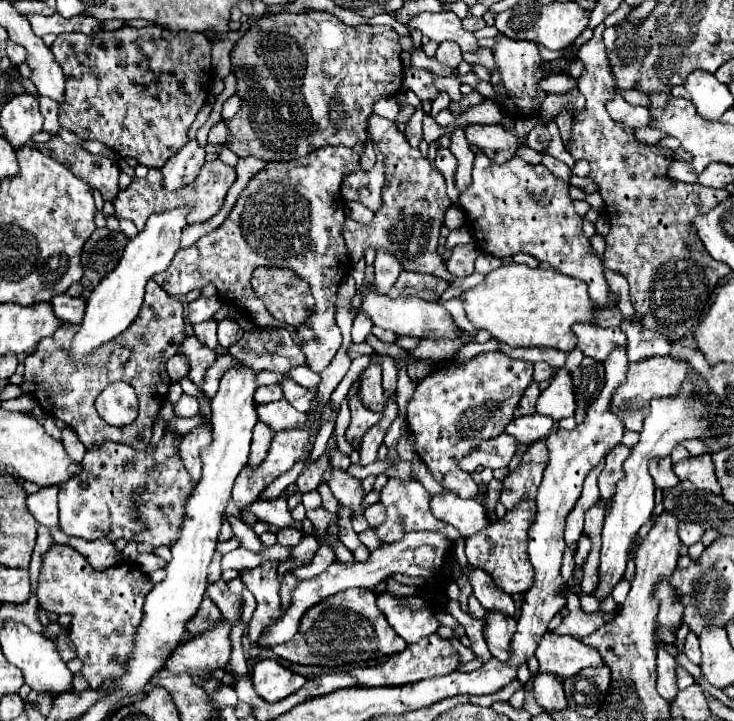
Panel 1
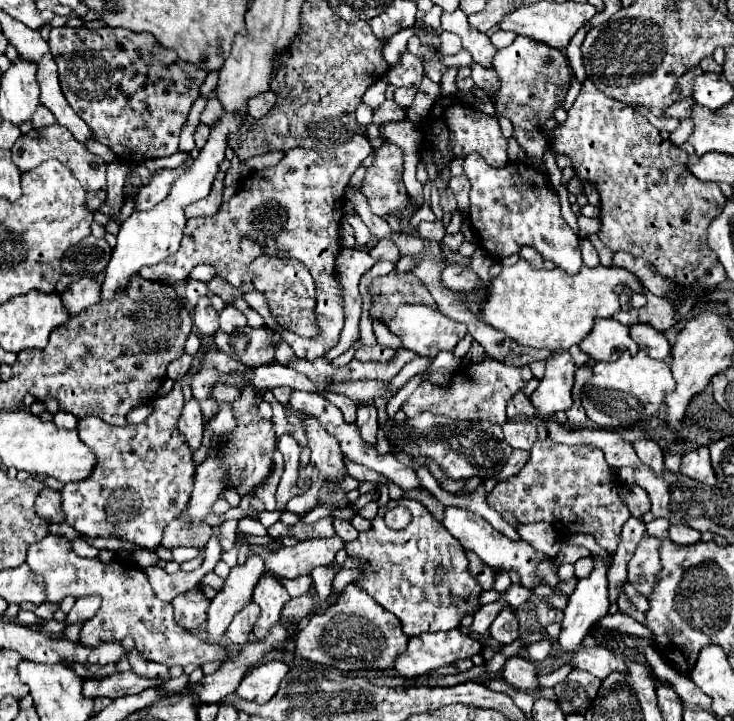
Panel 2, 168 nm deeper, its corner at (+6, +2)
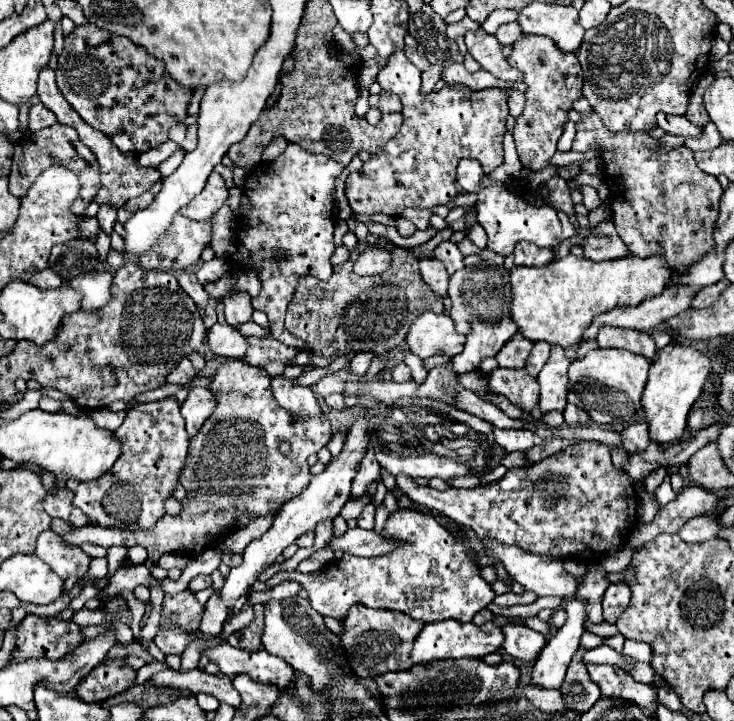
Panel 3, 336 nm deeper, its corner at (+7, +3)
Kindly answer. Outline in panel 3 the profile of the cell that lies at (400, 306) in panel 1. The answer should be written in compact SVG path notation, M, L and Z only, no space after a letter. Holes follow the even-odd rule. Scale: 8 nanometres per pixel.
M423 312L413 320L407 332L407 344L419 358L429 358L433 354L455 356L465 344L465 336L455 332L455 324L447 314Z

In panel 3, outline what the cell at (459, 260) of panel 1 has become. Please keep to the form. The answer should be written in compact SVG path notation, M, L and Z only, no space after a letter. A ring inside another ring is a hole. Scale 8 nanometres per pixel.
M487 266L487 284L483 284L483 288L469 288L467 280L471 276L471 270L473 268L463 268L449 278L449 298L451 298L449 316L455 322L457 332L463 332L467 336L463 352L451 358L453 370L457 374L475 370L485 356L495 356L501 350L501 346L517 332L517 326L509 314L511 302L509 270L499 266Z

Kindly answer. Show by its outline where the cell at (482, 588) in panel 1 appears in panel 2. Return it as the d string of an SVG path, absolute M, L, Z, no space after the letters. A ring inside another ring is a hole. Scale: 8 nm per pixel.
M510 607L502 609L502 613L494 619L494 623L490 625L490 633L502 645L510 645L510 643L514 643L520 637L518 619L514 617L514 613L512 613Z

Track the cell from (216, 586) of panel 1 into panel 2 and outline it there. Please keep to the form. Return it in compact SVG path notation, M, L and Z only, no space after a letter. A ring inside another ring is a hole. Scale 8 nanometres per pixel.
M256 603L246 605L246 609L242 609L242 613L238 613L234 617L234 621L230 623L230 627L226 631L228 641L232 641L234 645L244 645L248 641L258 617L260 617L260 607Z

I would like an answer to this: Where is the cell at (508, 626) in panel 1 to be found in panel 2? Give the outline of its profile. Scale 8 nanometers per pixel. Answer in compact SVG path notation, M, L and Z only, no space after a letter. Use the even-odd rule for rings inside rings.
M510 657L504 665L504 679L514 685L520 691L538 691L538 677L536 677L536 669L530 661L522 659L522 657Z

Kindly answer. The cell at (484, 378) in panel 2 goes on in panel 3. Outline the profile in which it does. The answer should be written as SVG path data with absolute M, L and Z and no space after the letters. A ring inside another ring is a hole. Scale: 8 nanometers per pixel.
M495 368L489 374L489 392L497 392L507 396L515 406L521 406L525 412L539 402L539 384L533 376L527 374L525 368Z

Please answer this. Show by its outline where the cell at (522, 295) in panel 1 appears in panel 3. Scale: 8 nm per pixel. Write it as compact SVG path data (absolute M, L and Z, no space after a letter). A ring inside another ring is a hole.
M569 254L543 268L515 266L511 270L511 316L527 340L545 340L569 348L583 338L585 328L589 328L595 316L613 308L635 306L647 296L661 294L669 276L671 270L661 256L639 258L633 254L605 262L593 262Z

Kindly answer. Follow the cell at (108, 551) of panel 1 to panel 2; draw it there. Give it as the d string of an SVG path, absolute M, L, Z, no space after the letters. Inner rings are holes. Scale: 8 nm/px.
M76 539L71 541L72 549L81 557L96 557L98 555L98 549L90 547L88 543L84 543L83 539Z

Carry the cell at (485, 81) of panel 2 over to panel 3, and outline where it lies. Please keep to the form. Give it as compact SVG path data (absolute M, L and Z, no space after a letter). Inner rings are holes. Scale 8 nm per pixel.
M507 88L507 100L509 100L509 114L517 118L523 110L523 104L525 104L523 92L519 92L515 88Z

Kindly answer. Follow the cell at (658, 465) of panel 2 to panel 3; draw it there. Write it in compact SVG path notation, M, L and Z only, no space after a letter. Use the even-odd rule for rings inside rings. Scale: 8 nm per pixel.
M637 422L633 426L623 428L621 436L623 436L623 448L629 454L643 452L649 446L649 442L651 442L649 440L649 432L647 432L647 424L643 424L643 422Z

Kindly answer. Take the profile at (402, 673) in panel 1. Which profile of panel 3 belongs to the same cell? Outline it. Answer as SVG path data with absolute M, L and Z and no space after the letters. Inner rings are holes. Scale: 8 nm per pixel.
M443 620L443 622L433 622L425 624L423 630L419 632L413 650L411 650L411 660L413 664L429 664L433 660L447 660L447 658L483 658L485 654L497 652L503 642L501 628L495 626L493 622L487 622L485 626L475 626L475 624L459 624L457 620Z

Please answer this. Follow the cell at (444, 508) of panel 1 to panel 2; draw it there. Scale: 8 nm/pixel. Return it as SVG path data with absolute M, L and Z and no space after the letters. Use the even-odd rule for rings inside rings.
M446 507L444 509L442 525L460 541L460 545L464 549L474 551L480 557L480 561L486 563L488 567L498 569L498 571L516 571L518 577L520 577L520 585L530 589L530 591L536 589L538 585L542 585L542 577L536 575L536 567L538 567L540 561L546 561L550 557L546 553L542 553L542 551L536 551L530 543L526 543L522 539L512 541L506 535L502 535L500 531L492 529L492 525L488 521L484 521L482 517L474 515L472 511L458 509L458 507Z

